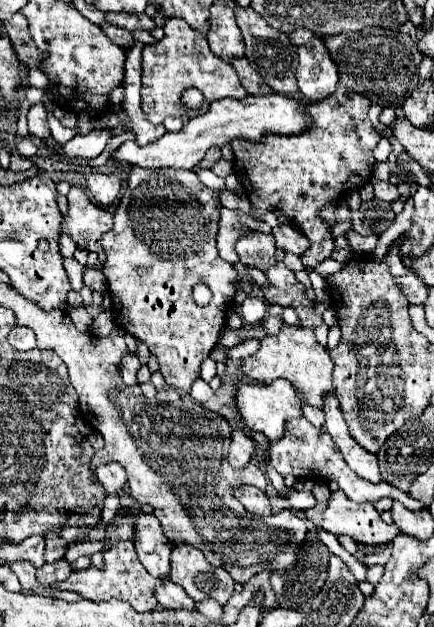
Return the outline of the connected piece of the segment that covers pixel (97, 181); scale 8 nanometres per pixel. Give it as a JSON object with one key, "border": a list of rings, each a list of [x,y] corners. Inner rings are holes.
{"border":[[[93,172],[87,178],[87,188],[93,194],[93,200],[101,206],[111,206],[117,200],[121,190],[121,180],[115,174],[99,174]]]}

